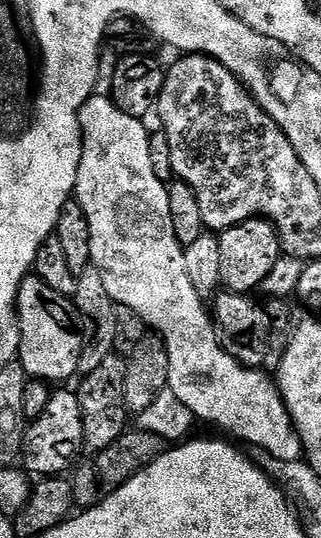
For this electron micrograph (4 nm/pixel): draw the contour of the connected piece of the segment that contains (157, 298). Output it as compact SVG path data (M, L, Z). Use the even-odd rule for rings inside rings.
M96 95L89 98L88 103L81 108L81 158L79 159L79 171L77 172L77 188L75 190L75 200L83 207L83 215L87 215L87 223L91 227L91 265L92 268L98 269L103 275L103 283L107 286L107 295L111 295L114 305L131 307L139 319L143 319L146 327L151 327L158 333L160 340L167 351L169 360L169 383L168 388L175 393L176 398L189 407L198 422L206 421L209 425L218 425L225 434L238 442L246 441L247 444L253 445L254 450L265 449L275 459L284 461L300 461L303 457L301 448L301 436L297 433L297 428L293 425L291 415L281 398L281 392L277 390L276 380L269 377L261 369L247 369L244 365L239 364L225 348L221 345L221 340L217 337L217 330L213 324L213 318L210 310L203 306L203 299L191 287L191 279L187 279L187 263L185 262L185 246L175 239L175 223L171 223L171 199L166 182L161 181L155 175L155 167L152 165L152 147L150 145L150 130L145 130L146 122L139 117L132 117L122 111L108 96L98 97Z

